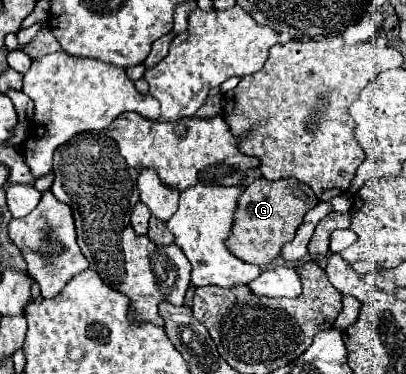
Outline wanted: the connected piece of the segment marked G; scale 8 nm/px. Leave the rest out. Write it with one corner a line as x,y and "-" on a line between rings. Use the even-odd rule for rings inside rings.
254,179
244,187
244,193
238,199
238,207
234,211
234,223
230,231
230,239
226,239
226,247
238,259
254,265
268,265
280,255
280,247
290,241
296,229
302,223
306,211
318,205
318,197
306,183
298,179

